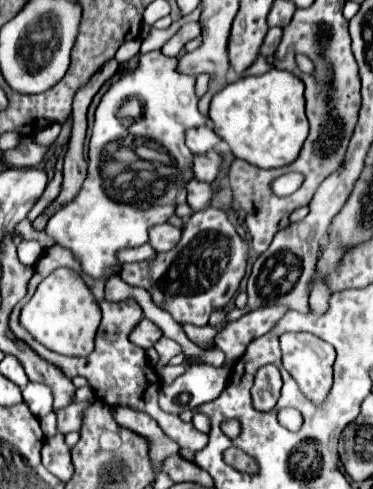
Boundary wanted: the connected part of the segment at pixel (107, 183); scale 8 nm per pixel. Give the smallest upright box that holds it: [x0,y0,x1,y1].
[44,50,224,368]

